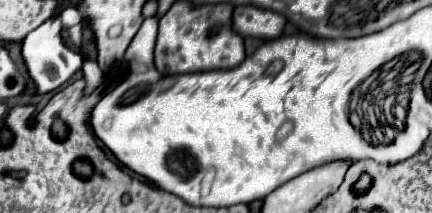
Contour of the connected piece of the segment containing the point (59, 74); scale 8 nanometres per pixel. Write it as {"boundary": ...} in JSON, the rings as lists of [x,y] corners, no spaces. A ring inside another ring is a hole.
{"boundary":[[[55,16],[45,21],[45,24],[41,24],[39,28],[35,28],[33,32],[29,32],[27,38],[23,40],[23,58],[25,58],[25,64],[27,64],[29,76],[37,84],[39,94],[45,94],[45,92],[59,88],[61,84],[68,82],[82,67],[83,56],[65,46],[61,36],[62,29],[59,17]]]}

